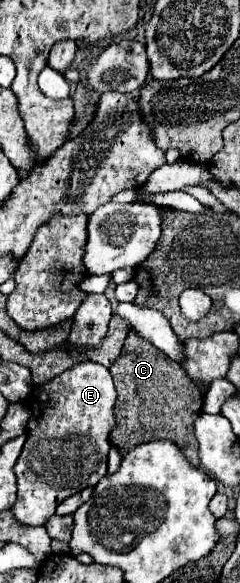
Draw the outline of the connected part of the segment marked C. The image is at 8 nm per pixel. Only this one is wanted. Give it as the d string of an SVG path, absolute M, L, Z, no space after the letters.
M129 330L121 356L109 368L113 374L117 402L115 418L117 426L111 432L111 444L127 454L131 448L151 442L151 440L171 440L175 442L191 466L199 468L197 440L193 436L193 424L203 408L203 396L195 384L187 378L183 368L171 360L165 352L155 348L151 342L143 340L139 334Z

